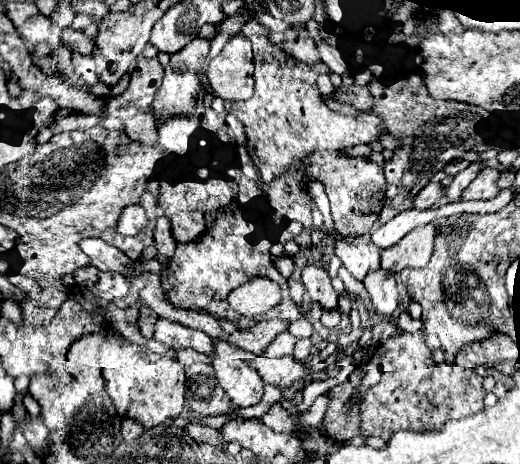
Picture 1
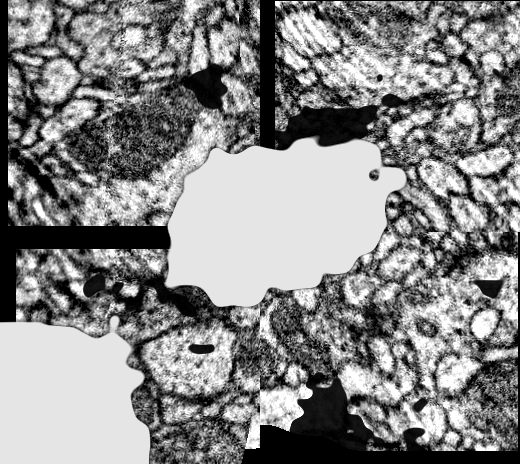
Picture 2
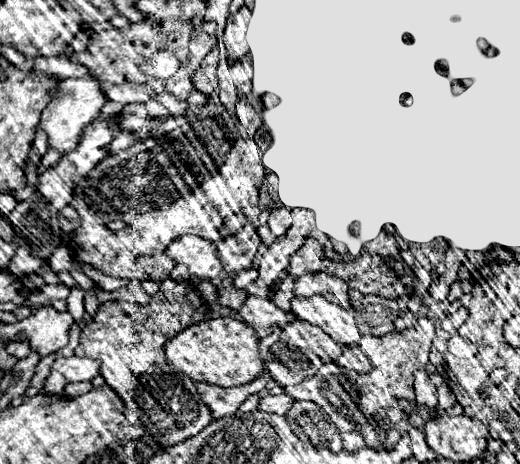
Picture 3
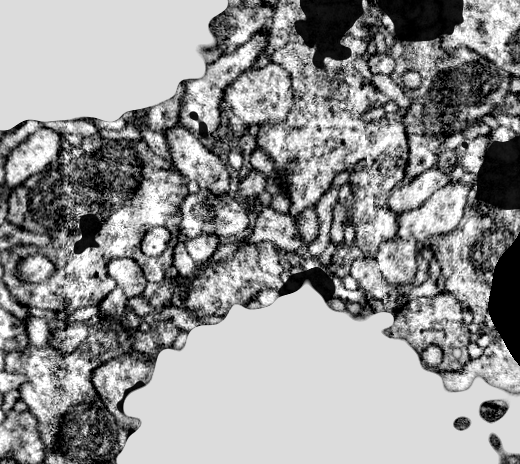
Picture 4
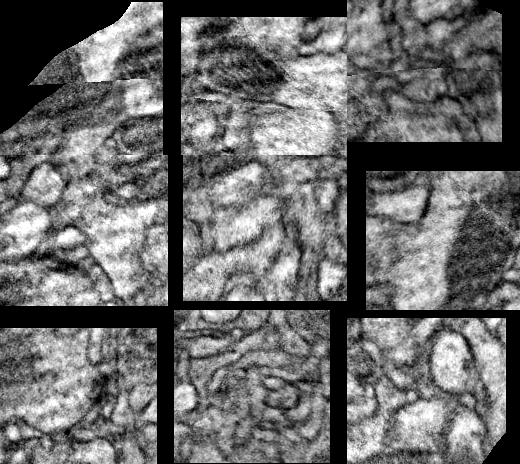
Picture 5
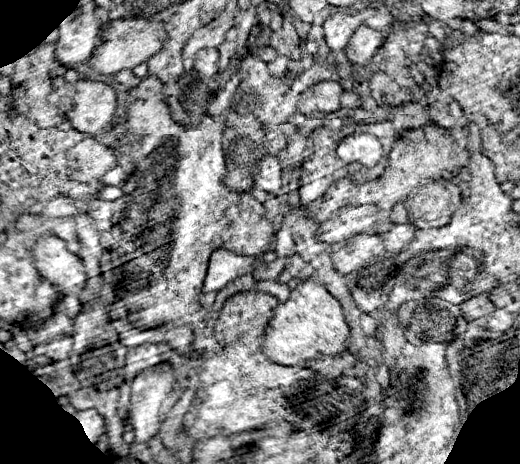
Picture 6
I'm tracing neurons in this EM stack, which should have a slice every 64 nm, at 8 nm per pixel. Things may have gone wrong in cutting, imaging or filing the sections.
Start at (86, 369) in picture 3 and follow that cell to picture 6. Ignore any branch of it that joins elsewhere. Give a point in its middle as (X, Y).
(208, 453)

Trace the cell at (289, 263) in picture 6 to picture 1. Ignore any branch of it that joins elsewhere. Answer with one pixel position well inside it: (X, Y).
(176, 336)

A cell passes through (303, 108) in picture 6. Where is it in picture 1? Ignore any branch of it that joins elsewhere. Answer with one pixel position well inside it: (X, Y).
(319, 285)

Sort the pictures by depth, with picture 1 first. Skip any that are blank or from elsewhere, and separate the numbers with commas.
1, 4, 2, 3, 5, 6

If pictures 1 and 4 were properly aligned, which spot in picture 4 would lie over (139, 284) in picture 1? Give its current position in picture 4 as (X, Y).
(159, 303)

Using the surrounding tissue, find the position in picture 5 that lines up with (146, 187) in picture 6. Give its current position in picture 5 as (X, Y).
(479, 277)

